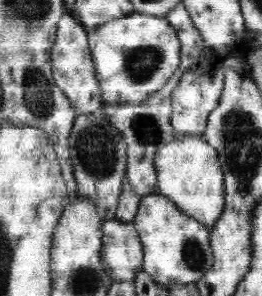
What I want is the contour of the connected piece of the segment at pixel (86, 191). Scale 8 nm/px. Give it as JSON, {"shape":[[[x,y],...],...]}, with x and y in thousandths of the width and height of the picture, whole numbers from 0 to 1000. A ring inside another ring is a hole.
{"shape":[[[401,375],[294,382],[267,446],[267,530],[294,662],[347,676],[393,747],[439,736],[450,672],[489,598],[489,490],[443,422],[401,392]]]}

